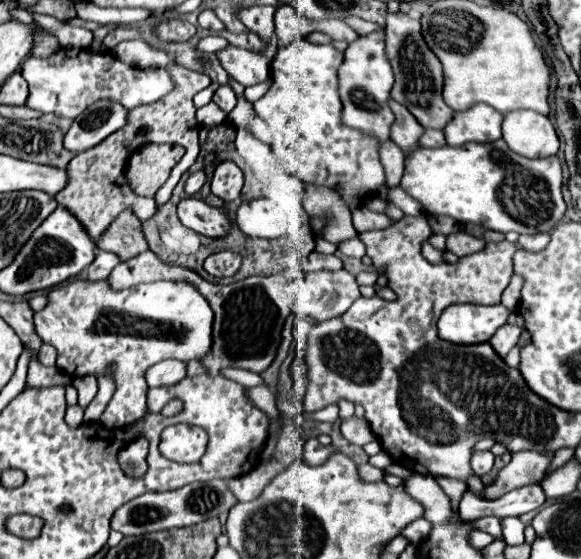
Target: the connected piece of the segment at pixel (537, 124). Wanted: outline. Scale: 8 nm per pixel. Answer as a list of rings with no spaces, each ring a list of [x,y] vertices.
[[[513,110],[505,114],[503,140],[513,152],[527,158],[547,158],[559,150],[559,138],[551,120],[533,110]]]

